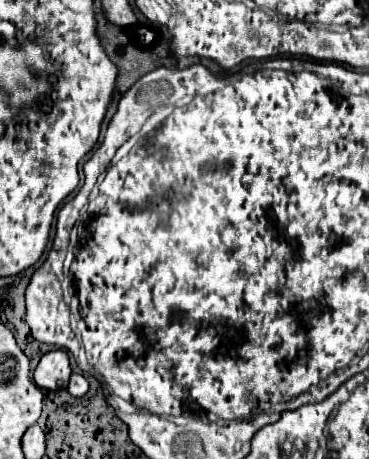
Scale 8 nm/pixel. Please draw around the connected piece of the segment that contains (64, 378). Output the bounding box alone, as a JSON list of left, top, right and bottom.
[34,351,70,389]

